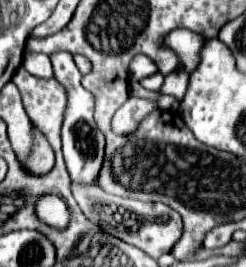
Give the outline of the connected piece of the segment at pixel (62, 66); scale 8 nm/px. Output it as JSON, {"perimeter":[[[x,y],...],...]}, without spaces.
{"perimeter":[[[56,52],[50,56],[50,60],[54,68],[54,78],[66,88],[66,96],[68,96],[60,136],[62,136],[62,152],[64,152],[70,178],[80,184],[94,182],[102,168],[102,158],[104,158],[104,136],[94,122],[94,96],[82,88],[80,84],[82,74],[78,72],[70,52]]]}

